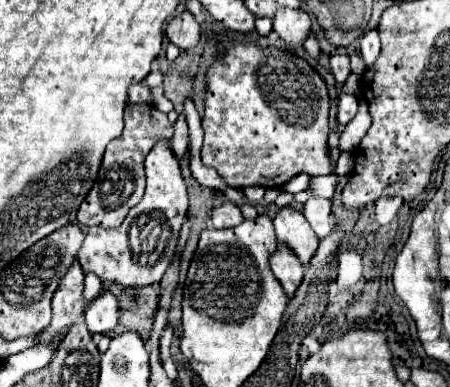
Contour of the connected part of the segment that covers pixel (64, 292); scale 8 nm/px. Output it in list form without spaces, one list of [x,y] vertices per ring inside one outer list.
[[[74,260],[70,270],[66,272],[62,282],[58,284],[58,290],[54,292],[54,298],[52,298],[52,324],[42,334],[38,344],[48,342],[56,334],[58,328],[70,326],[82,316],[82,312],[84,312],[82,310],[82,288],[84,288],[84,272],[82,272],[78,260]]]

